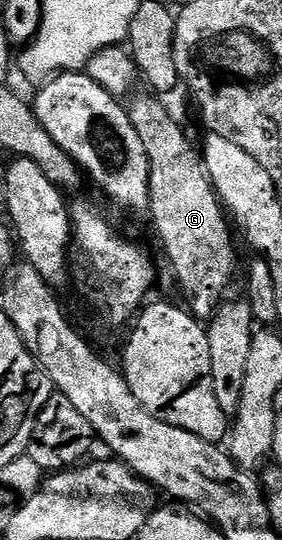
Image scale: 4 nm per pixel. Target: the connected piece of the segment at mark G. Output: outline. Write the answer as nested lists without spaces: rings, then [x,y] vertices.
[[[143,92],[126,109],[134,124],[134,132],[138,132],[138,140],[142,140],[142,148],[146,148],[148,157],[148,205],[152,222],[156,225],[156,234],[172,261],[172,270],[188,297],[186,306],[197,319],[208,320],[225,301],[228,289],[232,286],[232,270],[236,266],[236,246],[232,243],[233,227],[226,217],[226,211],[216,196],[216,190],[208,179],[204,160],[199,149],[192,147],[188,134],[168,115],[159,97]]]

